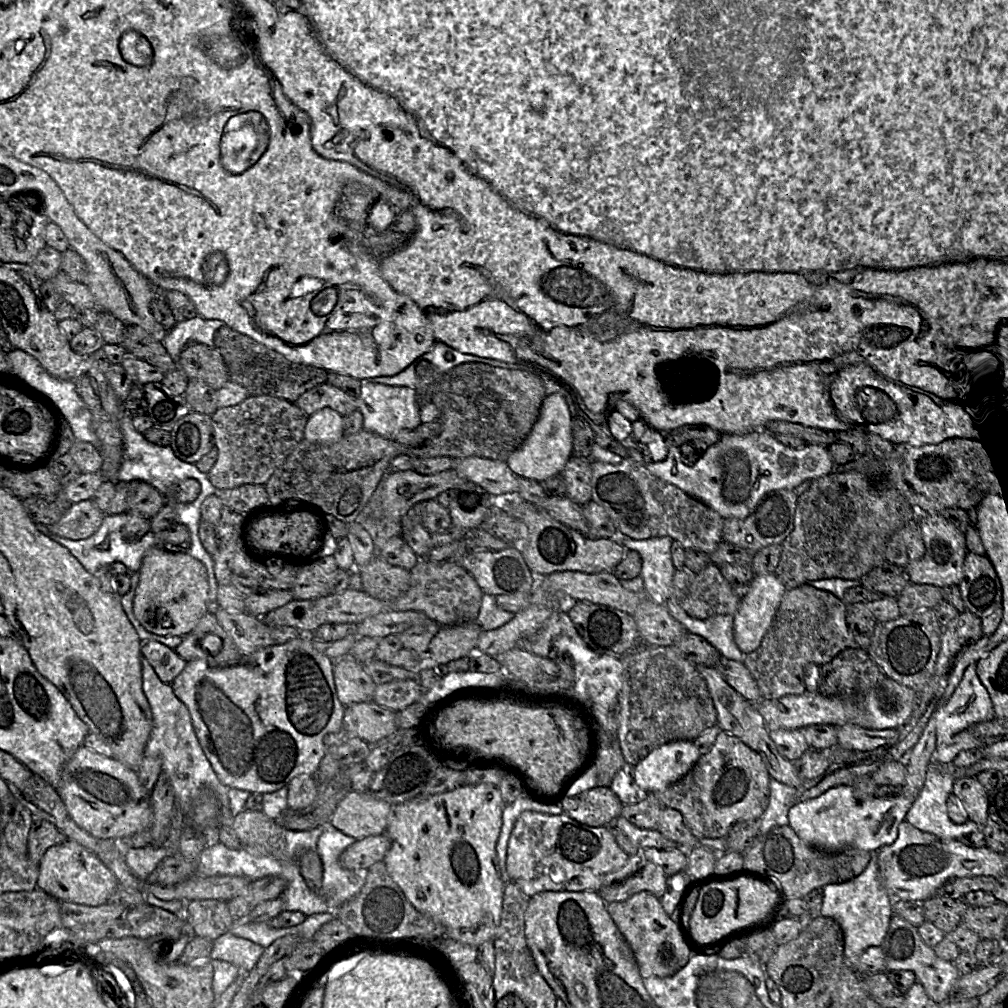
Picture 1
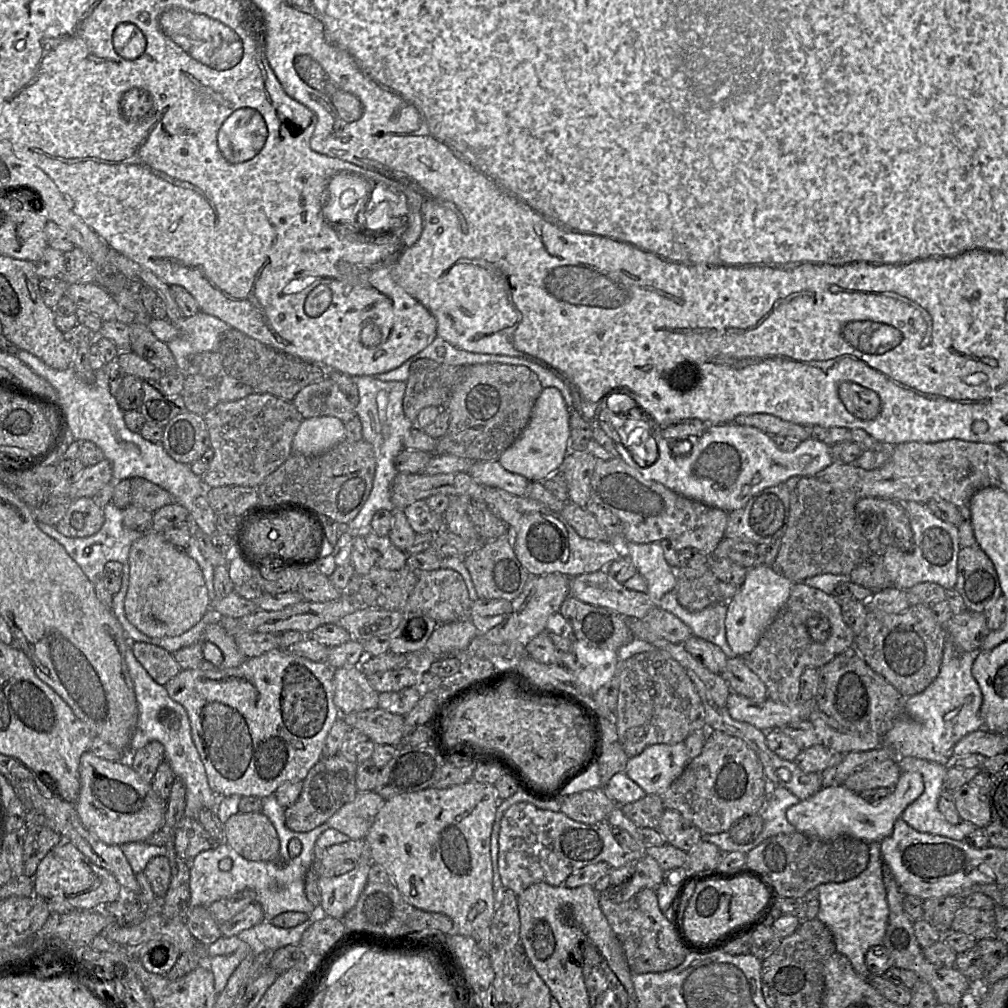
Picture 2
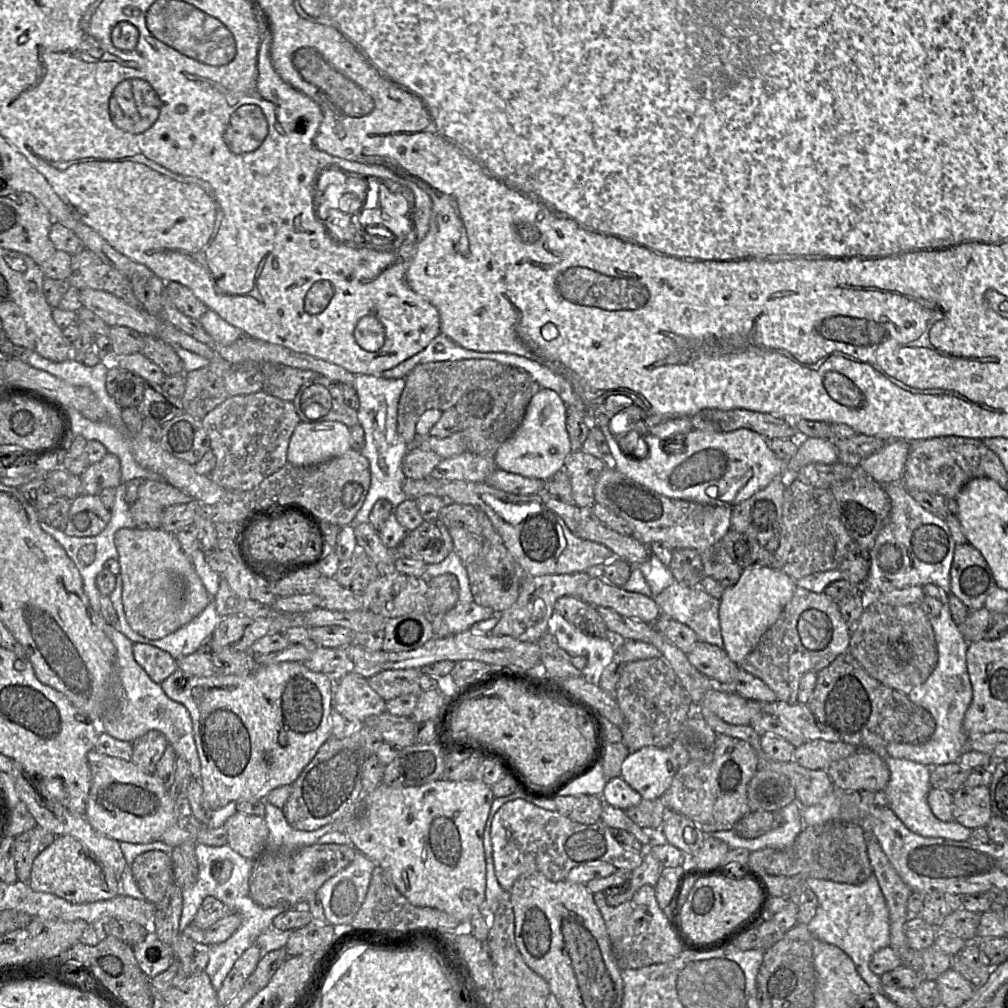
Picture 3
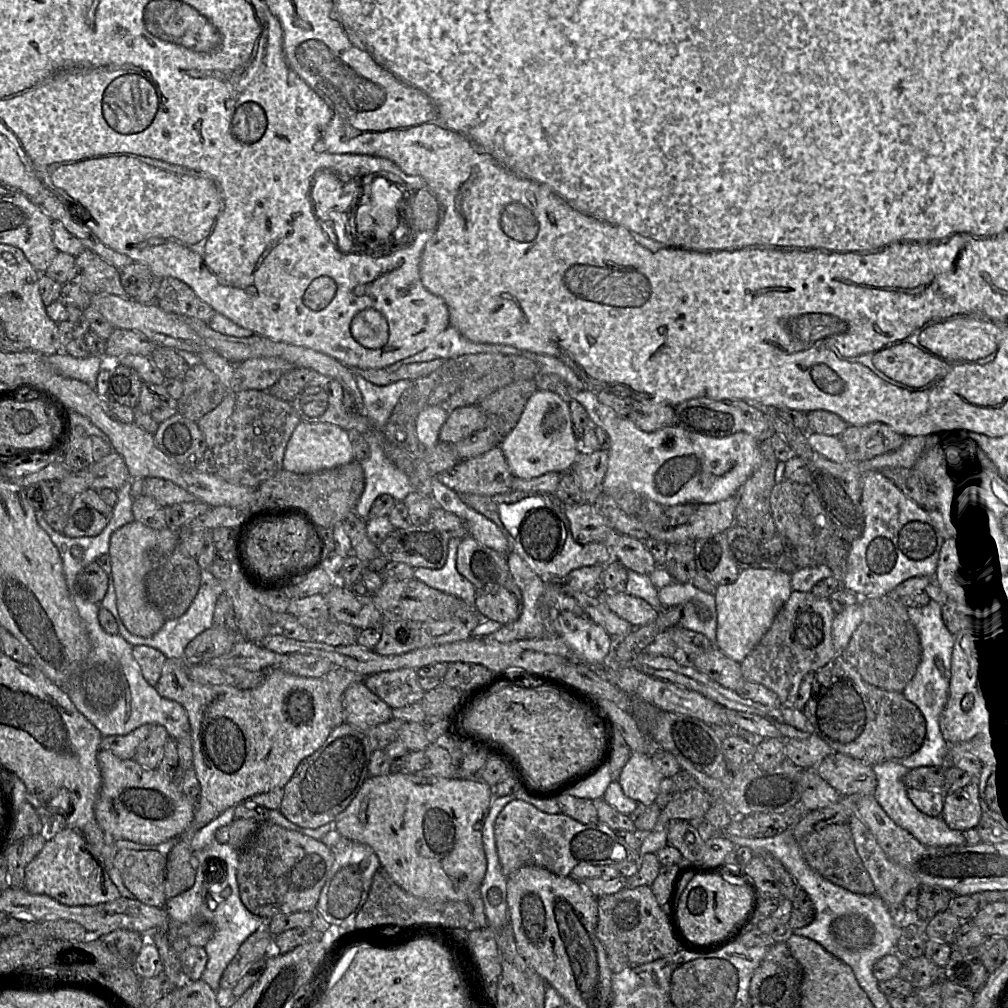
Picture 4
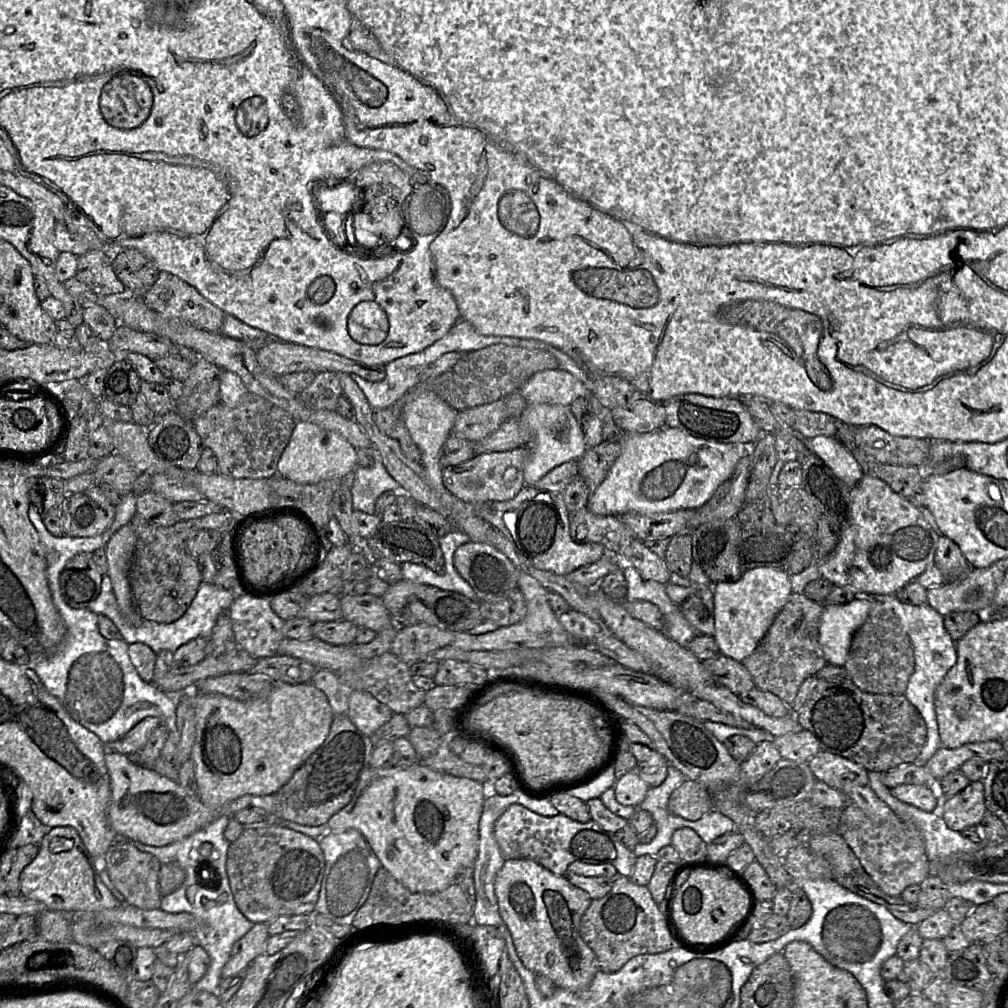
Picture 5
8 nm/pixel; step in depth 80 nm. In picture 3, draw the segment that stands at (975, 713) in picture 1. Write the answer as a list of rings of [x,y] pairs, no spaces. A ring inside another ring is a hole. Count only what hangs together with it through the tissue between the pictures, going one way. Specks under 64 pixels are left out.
[[[947,603],[938,616],[930,618],[937,644],[937,664],[928,679],[914,687],[908,694],[908,699],[927,710],[935,721],[935,730],[930,738],[921,744],[889,743],[882,754],[892,758],[907,759],[927,766],[940,766],[957,763],[966,750],[970,737],[963,729],[965,712],[972,701],[972,686],[970,683],[966,652],[969,642],[961,633],[959,626],[953,621]]]

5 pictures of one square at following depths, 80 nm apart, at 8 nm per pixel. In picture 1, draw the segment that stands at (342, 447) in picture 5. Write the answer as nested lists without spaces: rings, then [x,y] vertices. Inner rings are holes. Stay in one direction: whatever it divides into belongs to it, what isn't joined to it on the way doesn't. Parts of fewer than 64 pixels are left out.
[[[324,408],[309,416],[304,439],[319,444],[332,444],[345,435],[343,416],[331,408]]]

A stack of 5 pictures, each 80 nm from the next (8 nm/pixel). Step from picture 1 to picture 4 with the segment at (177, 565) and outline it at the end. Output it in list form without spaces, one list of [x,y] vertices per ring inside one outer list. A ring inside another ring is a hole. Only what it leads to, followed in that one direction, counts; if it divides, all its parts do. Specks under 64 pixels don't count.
[[[133,521],[112,533],[108,555],[111,559],[112,578],[117,598],[119,616],[127,630],[140,637],[148,638],[157,633],[166,619],[148,601],[145,579],[159,561],[167,558],[179,545],[179,530],[165,528],[155,530]]]

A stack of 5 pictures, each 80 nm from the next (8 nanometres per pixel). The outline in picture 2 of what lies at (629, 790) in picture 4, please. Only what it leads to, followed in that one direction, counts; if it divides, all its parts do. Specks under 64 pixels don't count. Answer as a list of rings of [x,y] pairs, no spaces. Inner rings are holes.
[[[653,744],[630,757],[625,774],[646,794],[661,795],[684,771],[690,758],[685,744]]]

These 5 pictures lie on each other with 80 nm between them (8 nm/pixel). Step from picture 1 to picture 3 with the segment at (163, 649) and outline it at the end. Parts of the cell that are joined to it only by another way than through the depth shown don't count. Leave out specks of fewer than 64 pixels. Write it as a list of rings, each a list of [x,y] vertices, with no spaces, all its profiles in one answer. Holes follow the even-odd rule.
[[[133,644],[133,655],[150,679],[160,685],[178,669],[176,660],[168,652],[151,645]]]

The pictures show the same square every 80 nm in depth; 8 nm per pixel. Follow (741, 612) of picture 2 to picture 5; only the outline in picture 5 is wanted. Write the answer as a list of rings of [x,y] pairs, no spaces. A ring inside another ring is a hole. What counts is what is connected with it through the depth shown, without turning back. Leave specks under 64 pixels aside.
[[[762,567],[744,572],[735,583],[713,584],[714,638],[721,654],[741,662],[754,652],[792,594],[790,577],[781,569]]]

